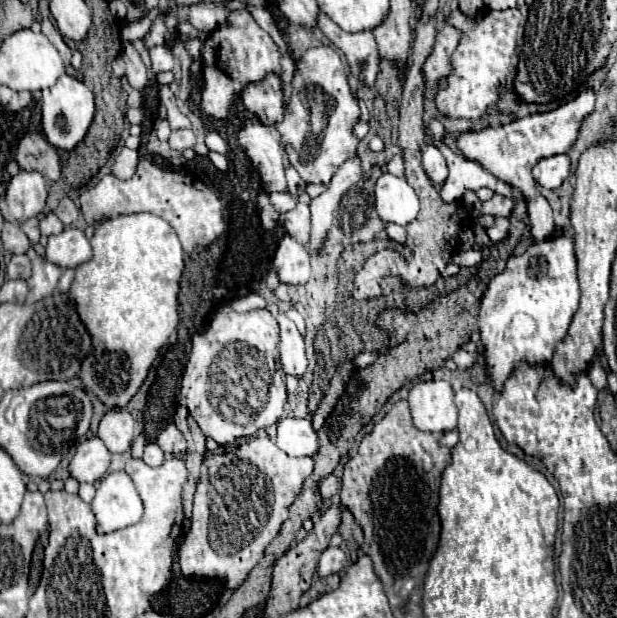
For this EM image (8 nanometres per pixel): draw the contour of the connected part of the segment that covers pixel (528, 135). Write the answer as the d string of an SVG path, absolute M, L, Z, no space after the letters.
M587 90L587 92L579 94L575 100L567 102L565 106L561 106L553 112L525 116L521 120L509 122L509 124L499 126L499 128L487 128L481 132L467 132L457 140L457 146L463 152L463 156L479 162L487 172L491 172L499 180L503 180L503 182L507 182L513 188L523 192L523 196L527 200L529 220L531 220L531 234L535 240L549 238L555 232L555 224L553 224L551 206L539 194L537 182L535 182L531 170L545 156L569 152L577 142L579 128L581 128L583 120L589 114L593 114L593 110L595 110L595 94Z

